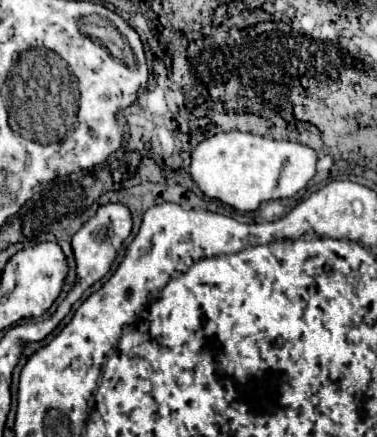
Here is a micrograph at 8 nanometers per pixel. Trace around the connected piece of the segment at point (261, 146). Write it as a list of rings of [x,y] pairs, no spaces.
[[[239,130],[209,136],[191,156],[191,176],[197,186],[209,198],[217,198],[241,212],[253,212],[261,202],[297,194],[315,176],[315,168],[317,154],[309,146],[277,142]]]

